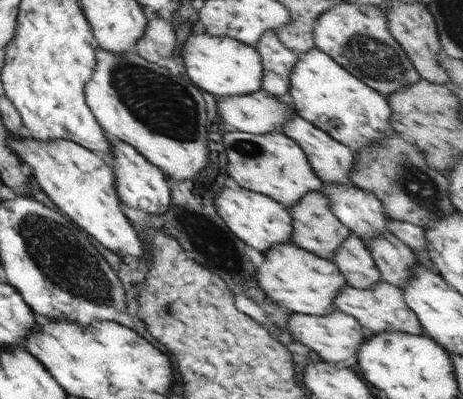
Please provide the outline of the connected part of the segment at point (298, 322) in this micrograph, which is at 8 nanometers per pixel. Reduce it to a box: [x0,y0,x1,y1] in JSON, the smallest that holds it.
[287,310,370,364]

